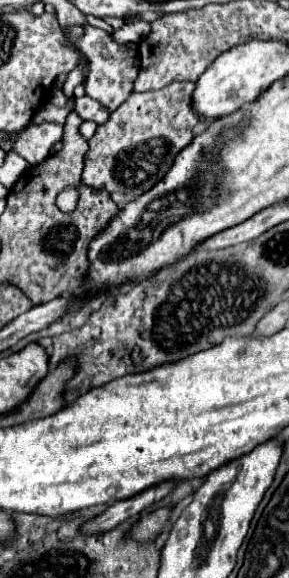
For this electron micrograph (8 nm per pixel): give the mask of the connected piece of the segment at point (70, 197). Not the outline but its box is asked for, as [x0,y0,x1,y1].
[58,189,76,213]

